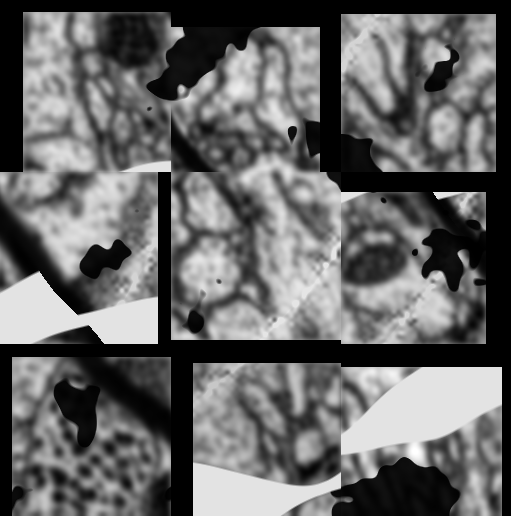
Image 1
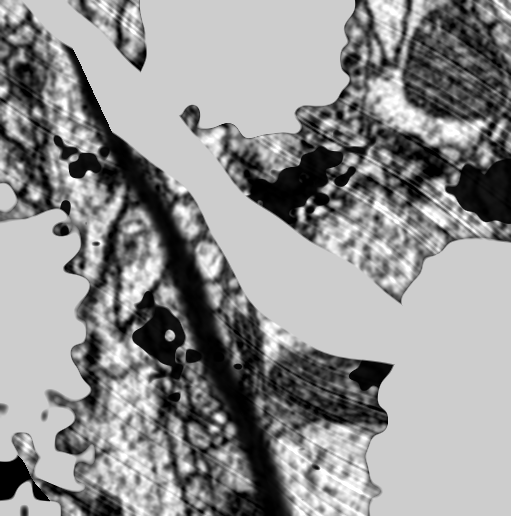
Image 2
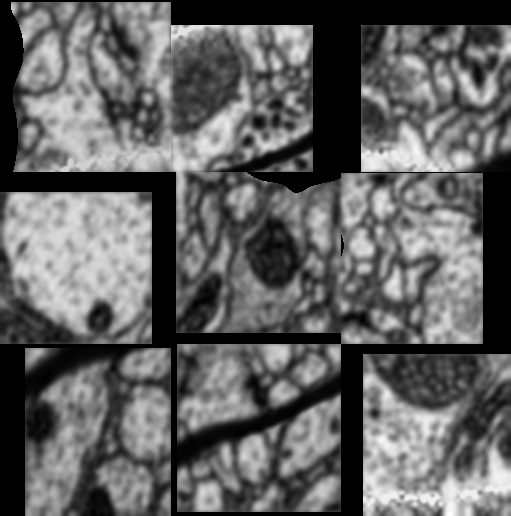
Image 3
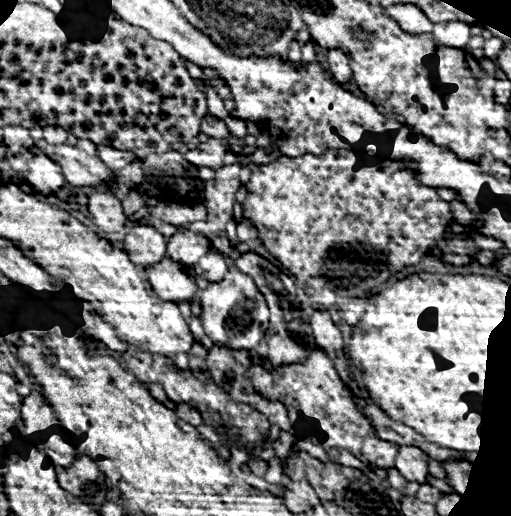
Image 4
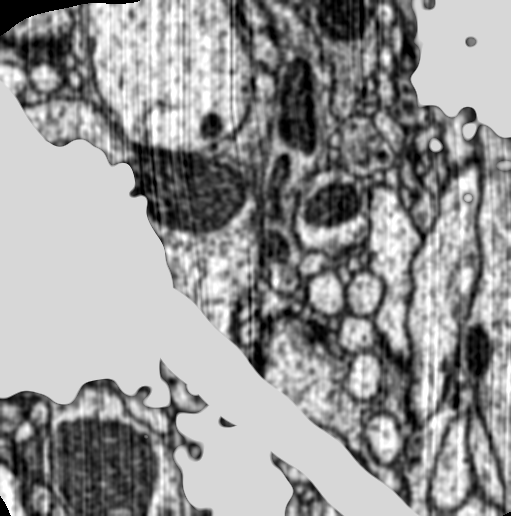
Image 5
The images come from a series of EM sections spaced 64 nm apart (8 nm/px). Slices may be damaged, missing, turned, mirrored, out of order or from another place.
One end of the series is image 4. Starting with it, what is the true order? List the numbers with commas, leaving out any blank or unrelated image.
4, 2, 1, 5, 3

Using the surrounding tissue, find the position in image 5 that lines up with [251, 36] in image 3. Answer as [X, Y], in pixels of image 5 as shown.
[150, 413]

